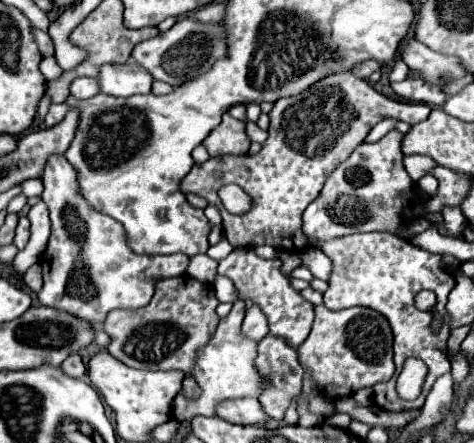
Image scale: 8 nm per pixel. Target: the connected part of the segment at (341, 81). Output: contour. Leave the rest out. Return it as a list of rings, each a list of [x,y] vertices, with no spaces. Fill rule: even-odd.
[[[350,71],[332,73],[310,85],[310,89],[304,89],[294,97],[282,97],[274,103],[274,109],[268,113],[268,139],[260,153],[244,157],[212,157],[202,165],[194,165],[182,179],[180,189],[182,193],[196,193],[204,197],[208,205],[218,207],[224,235],[234,247],[272,245],[276,249],[300,251],[308,245],[308,239],[302,235],[304,209],[318,197],[328,175],[364,141],[368,131],[388,117],[398,117],[414,125],[428,115],[430,105],[426,103],[392,101]],[[228,183],[240,185],[254,199],[254,207],[246,215],[230,215],[220,203],[218,189]]]

